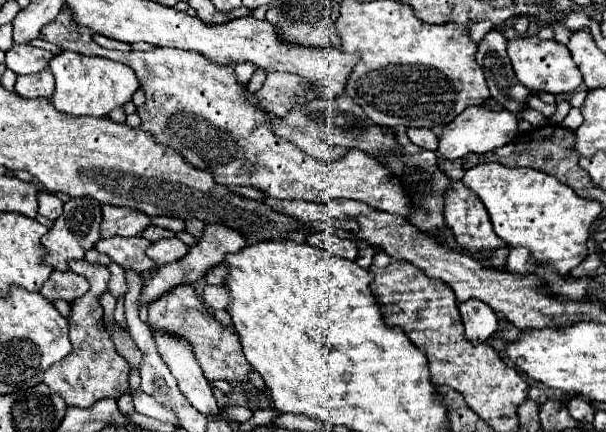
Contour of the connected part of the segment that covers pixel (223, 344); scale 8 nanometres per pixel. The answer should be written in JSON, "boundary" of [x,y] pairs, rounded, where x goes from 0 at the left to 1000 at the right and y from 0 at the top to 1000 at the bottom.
{"boundary":[[[299,657],[266,685],[262,694],[249,699],[246,708],[246,755],[259,759],[266,769],[276,769],[282,778],[295,778],[315,796],[315,810],[322,815],[322,833],[328,838],[335,870],[351,884],[351,880],[375,880],[388,894],[401,894],[411,884],[411,861],[417,856],[414,843],[401,824],[401,806],[394,792],[394,778],[381,755],[368,755],[358,745],[345,722],[335,699],[322,681],[322,667],[312,657]]]}

